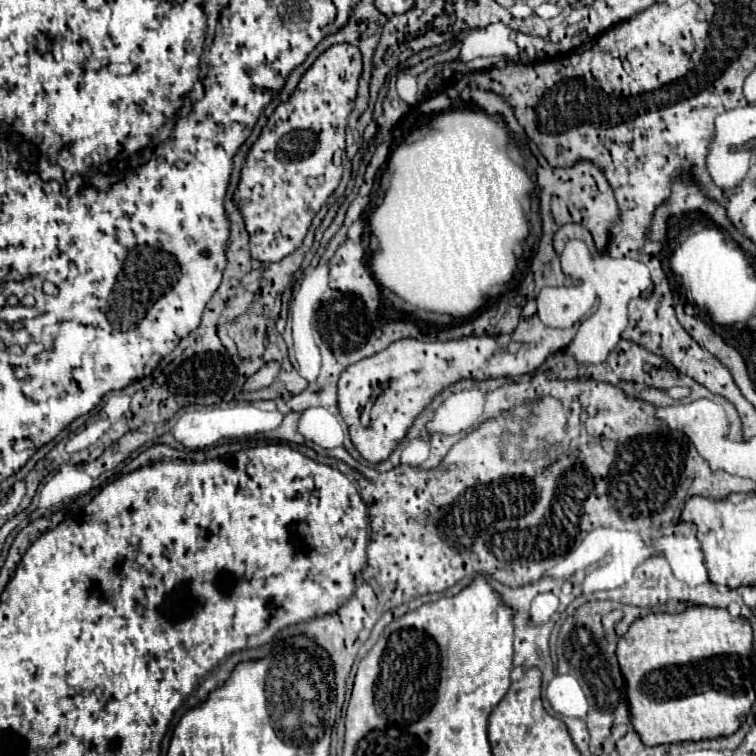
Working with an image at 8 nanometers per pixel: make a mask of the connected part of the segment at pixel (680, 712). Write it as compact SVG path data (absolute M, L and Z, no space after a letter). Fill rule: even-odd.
M692 606L680 614L648 614L638 618L630 630L620 638L618 642L618 650L616 650L626 686L630 682L630 690L628 690L628 702L630 702L630 716L632 716L632 726L638 732L638 736L642 738L644 744L648 746L658 746L658 744L678 744L678 742L686 742L686 740L708 740L708 738L720 738L720 736L730 736L734 734L740 724L744 722L746 714L752 708L750 698L744 692L744 674L746 672L754 672L752 668L752 660L754 660L754 648L752 648L752 628L748 624L746 618L742 616L730 616L728 610L724 608L708 608L708 606Z

